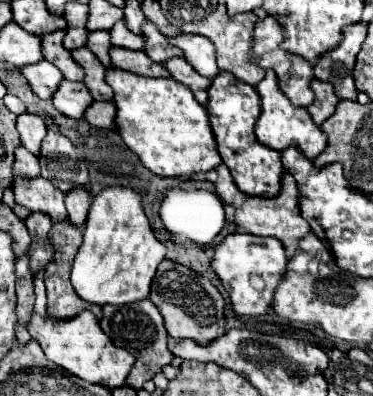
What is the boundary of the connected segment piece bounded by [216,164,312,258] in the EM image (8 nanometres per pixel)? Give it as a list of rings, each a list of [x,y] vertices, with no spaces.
[[[220,164],[218,168],[218,180],[216,180],[216,194],[226,202],[226,204],[232,204],[236,214],[234,214],[234,222],[238,224],[238,228],[246,230],[248,234],[256,234],[256,236],[274,236],[278,238],[288,256],[292,258],[298,250],[298,244],[300,240],[312,232],[312,228],[308,226],[308,222],[302,218],[302,212],[298,208],[298,184],[296,180],[286,172],[284,174],[284,180],[282,180],[282,192],[280,196],[276,198],[260,198],[260,196],[248,196],[244,192],[238,190],[238,186],[234,184],[226,164]]]

